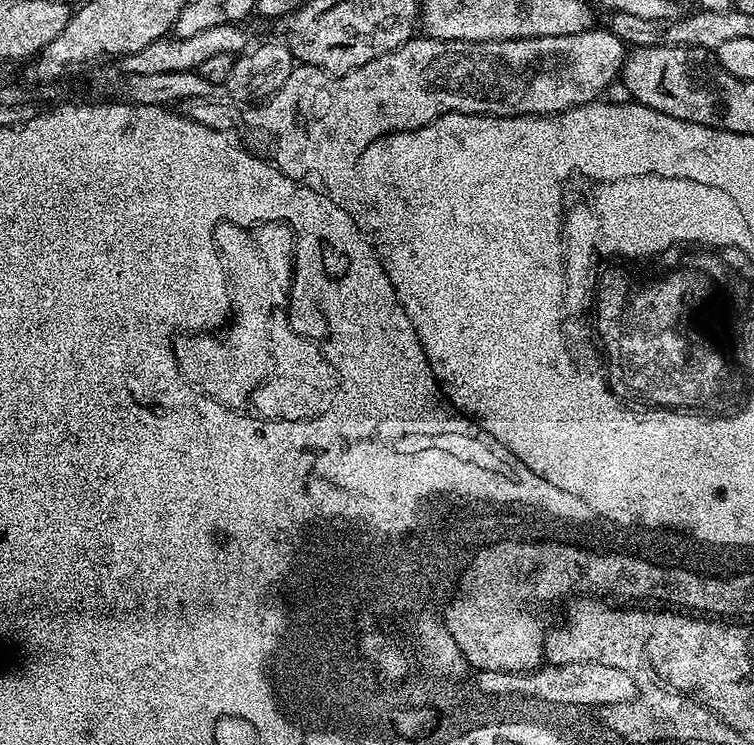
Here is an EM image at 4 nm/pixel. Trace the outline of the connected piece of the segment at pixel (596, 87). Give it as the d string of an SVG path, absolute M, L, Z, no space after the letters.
M596 26L587 32L579 32L578 34L566 34L565 36L547 36L546 38L522 38L521 40L487 40L486 42L470 42L469 40L429 40L427 38L413 38L407 40L404 45L402 45L398 50L394 50L390 54L382 54L382 58L374 58L374 62L366 62L366 66L358 66L358 70L354 70L350 74L345 76L331 76L328 72L323 72L318 70L314 66L309 64L300 64L299 66L293 67L293 70L286 82L284 82L279 90L274 93L267 100L257 103L255 106L248 106L243 109L244 112L244 124L248 128L253 128L262 139L268 140L268 148L272 151L272 156L270 155L271 163L275 164L282 174L286 174L291 180L299 180L301 182L307 181L309 178L307 176L321 176L324 180L332 180L335 176L344 176L347 172L351 173L355 169L356 164L362 158L362 154L366 150L366 146L370 146L378 138L383 136L389 136L392 132L413 132L415 128L421 128L426 126L430 122L434 122L442 114L447 112L470 112L473 114L483 114L486 116L555 116L559 113L570 110L571 108L577 108L583 104L590 103L591 100L599 100L605 95L604 91L611 86L612 83L617 83L618 77L620 75L621 68L624 67L624 58L626 55L626 46L622 41L619 40L614 33L605 30L603 27Z

